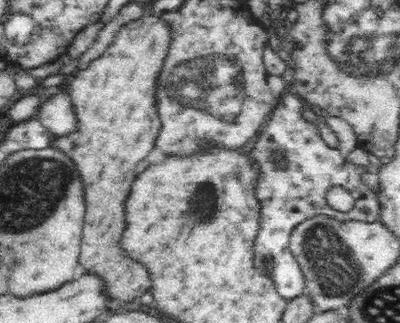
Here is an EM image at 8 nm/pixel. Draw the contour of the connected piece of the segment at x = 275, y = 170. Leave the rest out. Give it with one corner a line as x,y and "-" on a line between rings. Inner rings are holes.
287,89
277,100
270,115
267,117
263,127
260,129
258,139
252,148
253,157
257,157
257,161
261,164
260,184
257,185
257,197
261,200
261,233
257,239
257,265
261,265
261,269
265,269
267,274
270,273
271,279
274,281
277,292
285,299
297,297
304,293
305,274
299,267
299,262
290,248
290,234
297,225
315,217
317,215
325,215
339,221
355,220
355,221
377,221
381,215
381,202
377,198
377,193
367,191
361,185
361,175
363,168
356,164
347,162
345,155
339,149
329,147
319,129
317,122
309,121
303,117
303,99
293,91
-
278,153
279,160
275,158
-
331,186
343,186
354,195
355,201
351,210
338,210
328,203
326,194

